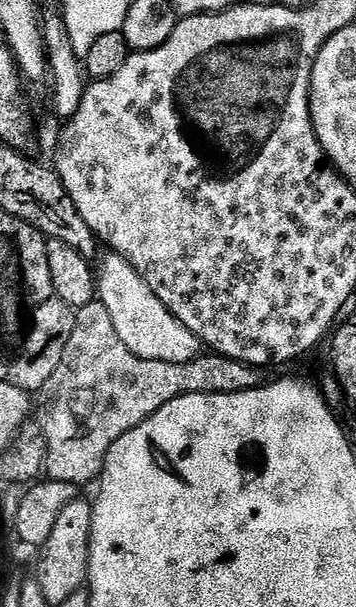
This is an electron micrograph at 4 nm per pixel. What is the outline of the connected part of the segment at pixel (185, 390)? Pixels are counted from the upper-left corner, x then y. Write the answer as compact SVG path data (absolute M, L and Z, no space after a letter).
M95 299L75 312L72 339L68 339L68 347L64 347L64 359L60 359L60 367L52 371L52 379L48 379L48 383L44 383L44 387L36 393L36 422L47 441L45 476L49 480L72 483L76 487L82 487L85 481L97 482L102 476L104 459L112 443L160 411L164 403L172 403L172 399L197 393L237 394L240 391L254 391L263 384L262 373L263 370L257 365L222 357L213 351L203 352L188 363L140 359L132 355L124 343L120 343L120 335L116 335L116 327L112 327L112 315L108 315L108 307Z

